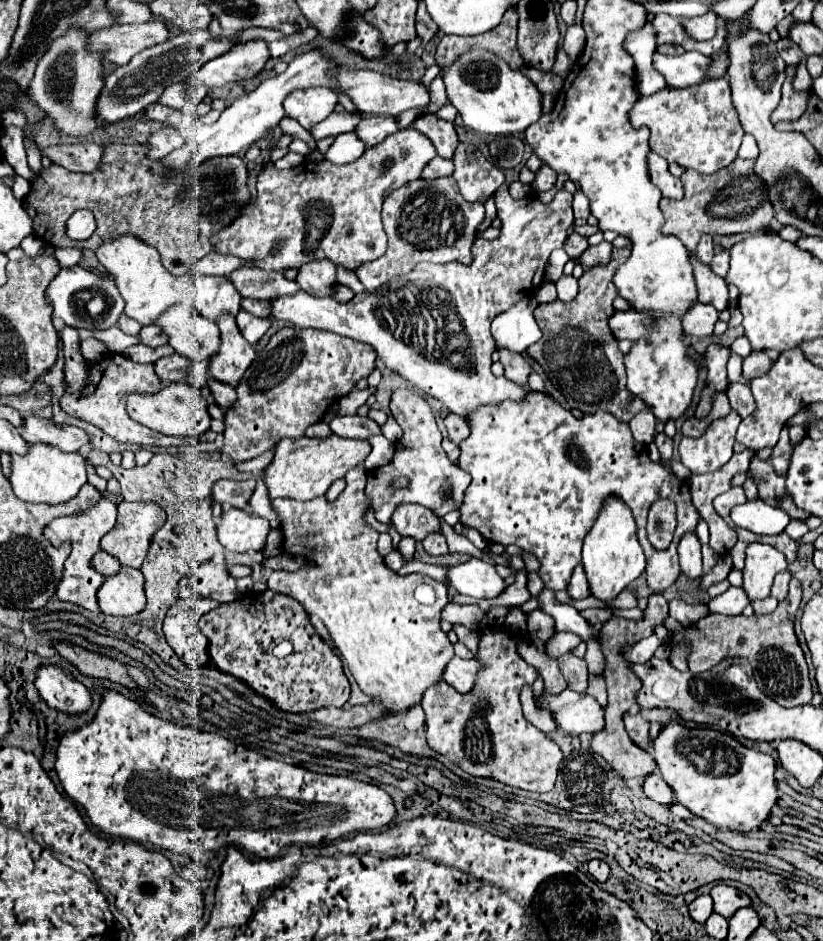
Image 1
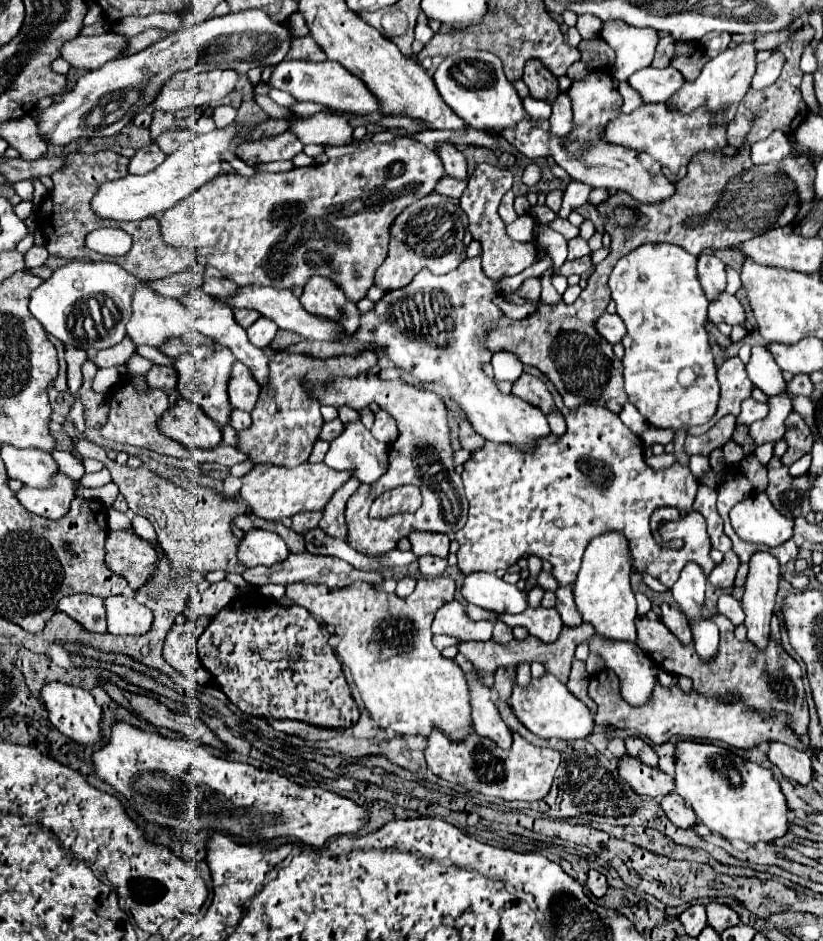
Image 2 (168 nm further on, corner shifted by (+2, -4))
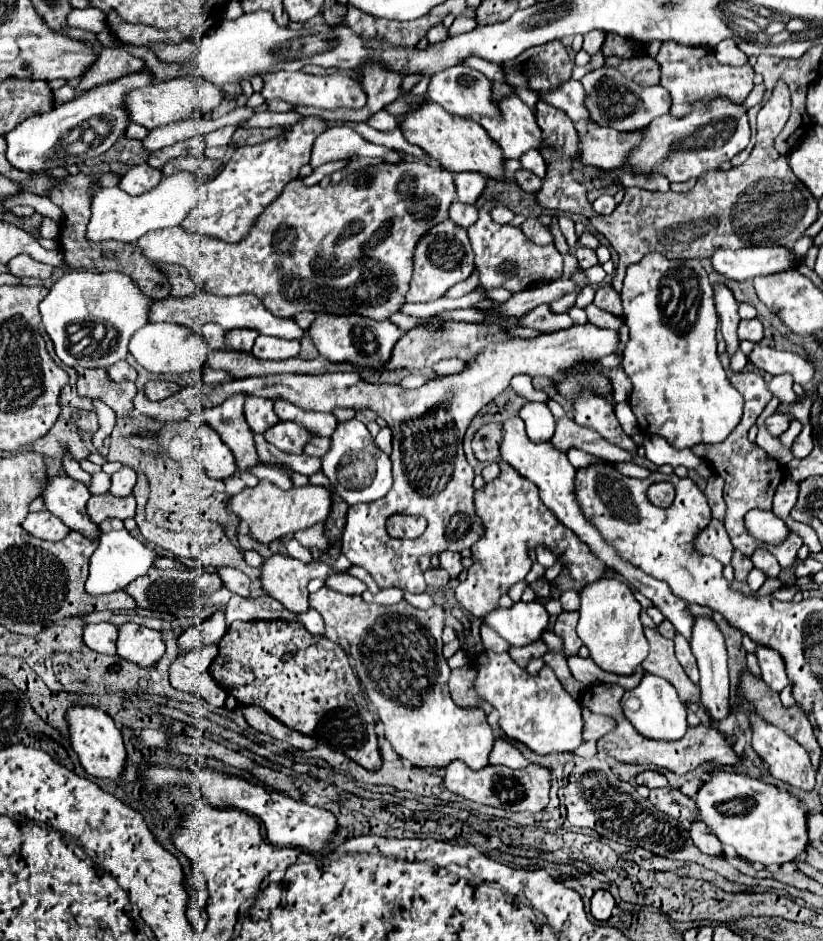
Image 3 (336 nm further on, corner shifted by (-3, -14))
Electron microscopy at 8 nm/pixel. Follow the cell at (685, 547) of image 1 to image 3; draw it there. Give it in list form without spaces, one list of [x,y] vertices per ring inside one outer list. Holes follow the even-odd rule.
[[[698,615],[694,617],[694,627],[692,627],[692,639],[690,639],[692,653],[698,661],[700,669],[700,697],[702,705],[708,709],[708,715],[714,721],[720,721],[728,715],[730,707],[730,679],[728,679],[728,653],[726,653],[726,643],[722,637],[722,631],[718,629],[716,621],[710,615]]]

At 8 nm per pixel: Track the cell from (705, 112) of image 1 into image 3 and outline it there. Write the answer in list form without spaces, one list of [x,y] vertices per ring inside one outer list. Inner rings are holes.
[[[588,123],[588,131],[584,133],[580,155],[586,165],[614,169],[628,163],[628,155],[642,141],[644,131],[614,131],[610,127],[602,127],[598,123]]]

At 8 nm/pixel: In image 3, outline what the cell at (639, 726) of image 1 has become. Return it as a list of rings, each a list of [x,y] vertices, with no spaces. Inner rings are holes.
[[[642,771],[642,773],[638,773],[636,783],[646,785],[646,787],[650,787],[650,789],[656,789],[656,787],[666,787],[666,785],[668,785],[666,777],[664,777],[662,773],[658,773],[658,771]]]

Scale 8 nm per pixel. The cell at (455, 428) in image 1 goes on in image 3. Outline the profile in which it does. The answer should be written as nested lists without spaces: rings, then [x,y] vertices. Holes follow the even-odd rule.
[[[498,423],[482,425],[472,439],[472,449],[474,449],[476,459],[482,463],[496,461],[496,457],[500,455],[498,451],[500,439],[502,439],[502,429],[498,427]]]

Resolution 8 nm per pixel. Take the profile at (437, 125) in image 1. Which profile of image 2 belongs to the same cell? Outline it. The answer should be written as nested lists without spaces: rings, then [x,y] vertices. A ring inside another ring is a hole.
[[[443,143],[439,145],[439,157],[445,165],[445,175],[453,177],[453,179],[467,179],[467,159],[461,151],[457,151],[453,145]]]

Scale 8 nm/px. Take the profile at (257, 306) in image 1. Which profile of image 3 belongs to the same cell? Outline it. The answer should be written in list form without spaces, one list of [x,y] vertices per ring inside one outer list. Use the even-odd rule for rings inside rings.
[[[234,329],[226,333],[226,349],[234,349],[234,351],[252,351],[252,345],[256,341],[260,333],[258,331],[250,331],[250,329]]]

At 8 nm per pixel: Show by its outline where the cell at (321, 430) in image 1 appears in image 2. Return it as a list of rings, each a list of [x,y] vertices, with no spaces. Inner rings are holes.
[[[317,441],[315,447],[313,447],[313,453],[311,453],[311,457],[309,457],[307,461],[309,461],[309,463],[319,463],[319,461],[323,461],[327,449],[329,449],[329,443],[327,443],[327,441]]]

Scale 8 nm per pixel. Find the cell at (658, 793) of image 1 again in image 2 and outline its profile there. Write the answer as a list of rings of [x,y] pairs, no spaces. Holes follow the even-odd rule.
[[[677,793],[663,797],[661,807],[665,809],[665,813],[667,813],[667,817],[671,819],[673,825],[677,825],[681,829],[691,829],[691,827],[697,825],[697,817],[695,817],[693,809],[689,809],[689,805]]]

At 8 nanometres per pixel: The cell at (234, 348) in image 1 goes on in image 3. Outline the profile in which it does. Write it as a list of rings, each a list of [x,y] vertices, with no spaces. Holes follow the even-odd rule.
[[[244,395],[244,415],[254,433],[264,433],[278,421],[270,399],[258,399],[252,395]]]

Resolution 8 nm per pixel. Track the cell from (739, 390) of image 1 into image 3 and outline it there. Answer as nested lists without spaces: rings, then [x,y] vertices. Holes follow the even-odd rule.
[[[774,413],[774,415],[770,415],[768,419],[766,419],[766,429],[774,435],[774,437],[780,437],[786,429],[788,429],[788,419],[784,419],[780,413]]]

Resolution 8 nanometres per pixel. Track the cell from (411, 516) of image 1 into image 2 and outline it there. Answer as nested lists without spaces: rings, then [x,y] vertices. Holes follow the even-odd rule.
[[[413,533],[409,541],[417,555],[437,555],[443,559],[449,555],[449,537],[443,533]]]

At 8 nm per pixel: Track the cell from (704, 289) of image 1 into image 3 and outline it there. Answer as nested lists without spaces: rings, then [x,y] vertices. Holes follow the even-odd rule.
[[[742,319],[738,323],[738,339],[748,339],[748,341],[760,341],[764,337],[762,333],[762,323],[758,319]]]

